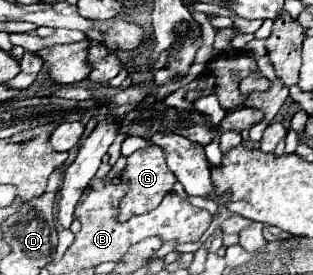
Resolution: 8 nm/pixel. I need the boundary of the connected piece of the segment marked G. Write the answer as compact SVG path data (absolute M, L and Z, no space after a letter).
M149 145L145 149L131 153L127 157L127 167L121 177L127 179L127 193L119 205L119 217L117 217L119 221L127 221L133 215L147 213L147 211L155 209L163 201L163 197L173 189L173 185L177 183L175 175L167 167L167 159L165 159L163 149L159 149L157 145Z

